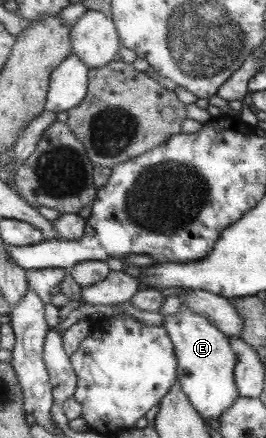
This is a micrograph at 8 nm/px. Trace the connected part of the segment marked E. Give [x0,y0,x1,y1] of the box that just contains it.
[162,306,238,420]

